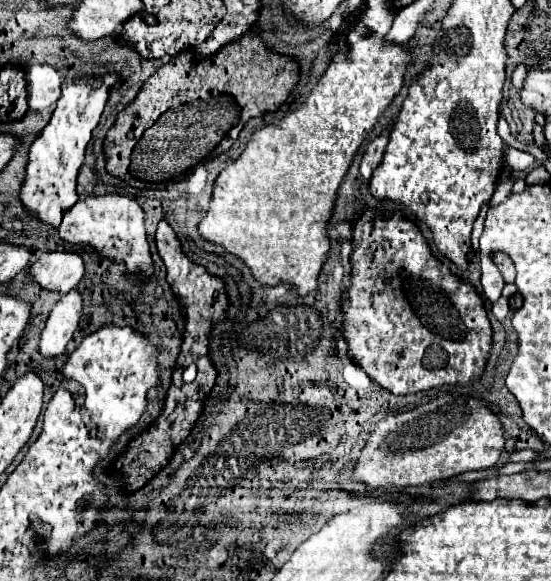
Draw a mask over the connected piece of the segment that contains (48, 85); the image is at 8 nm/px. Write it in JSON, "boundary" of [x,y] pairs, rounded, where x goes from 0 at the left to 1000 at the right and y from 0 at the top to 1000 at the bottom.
{"boundary":[[[62,110],[47,120],[51,141],[51,189],[76,193],[109,169],[109,127],[87,110]]]}

